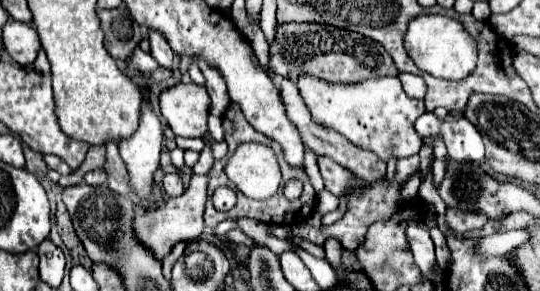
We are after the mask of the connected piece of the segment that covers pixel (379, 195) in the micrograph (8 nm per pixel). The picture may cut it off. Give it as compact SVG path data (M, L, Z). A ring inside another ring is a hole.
M413 154L413 156L409 156L409 158L399 158L399 162L397 162L397 174L395 174L393 184L381 180L381 182L371 184L365 192L347 194L347 198L349 198L347 212L345 212L345 216L343 216L339 222L335 222L335 224L331 224L331 226L327 226L327 228L319 228L319 230L310 228L305 221L295 223L293 224L293 236L301 238L301 240L307 240L307 242L311 242L311 244L317 244L317 246L323 246L325 240L335 238L335 240L341 242L341 248L343 248L343 250L355 250L355 248L363 242L363 236L365 236L367 228L369 228L373 222L387 220L389 214L393 214L393 212L399 210L401 200L403 200L401 194L399 194L399 188L401 188L401 184L405 182L405 178L407 178L411 172L415 172L417 168L419 168L419 154Z

